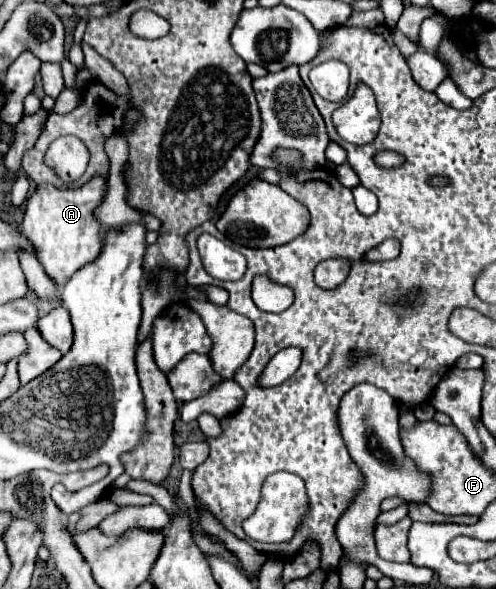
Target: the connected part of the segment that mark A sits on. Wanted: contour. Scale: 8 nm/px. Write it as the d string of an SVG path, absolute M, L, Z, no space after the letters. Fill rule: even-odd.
M96 174L82 186L70 186L66 190L56 188L54 184L42 182L36 186L32 196L26 202L22 230L24 236L36 246L36 256L44 266L46 274L62 286L80 266L88 264L96 258L96 252L102 250L100 230L102 224L94 216L94 208L98 208L106 196L108 174Z

